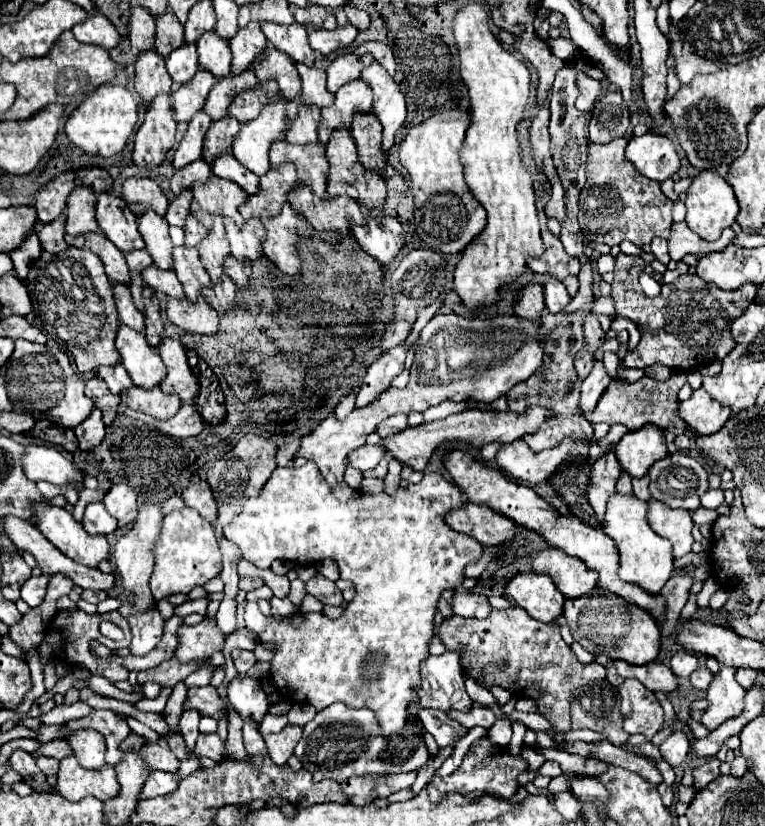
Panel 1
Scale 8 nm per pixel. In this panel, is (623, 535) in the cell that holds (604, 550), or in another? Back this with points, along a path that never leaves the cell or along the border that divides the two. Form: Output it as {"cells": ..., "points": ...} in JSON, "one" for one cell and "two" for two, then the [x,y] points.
{"cells":"two","points":[[601,527],[602,531],[614,540],[615,546],[618,548],[618,575],[620,579],[638,585],[638,587],[647,591],[650,595],[661,594]]}

